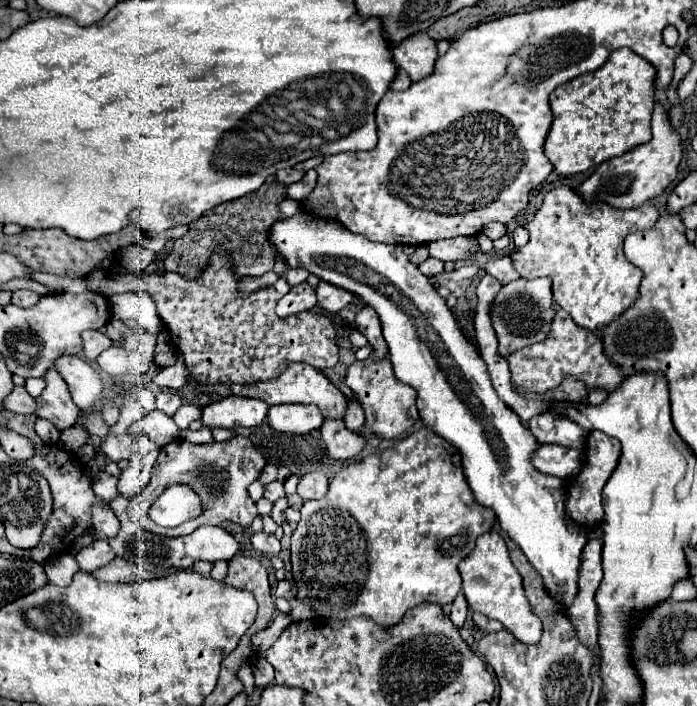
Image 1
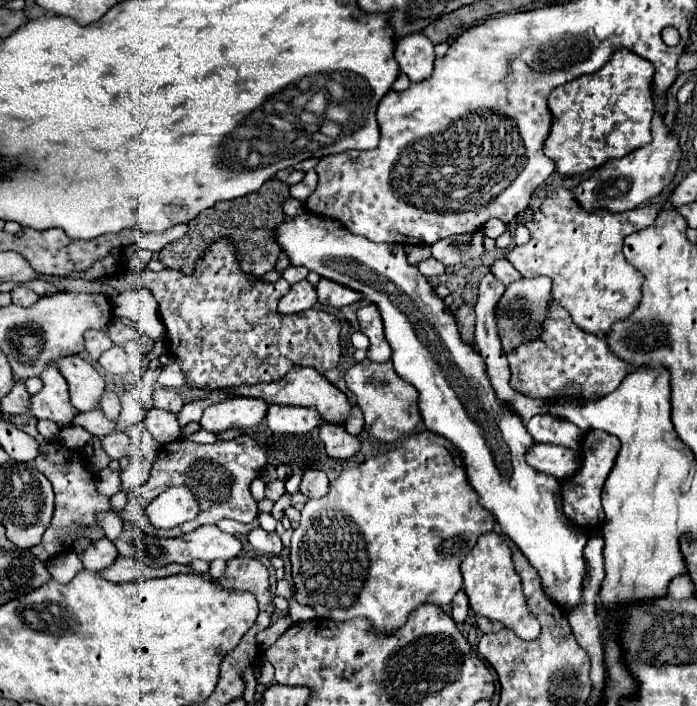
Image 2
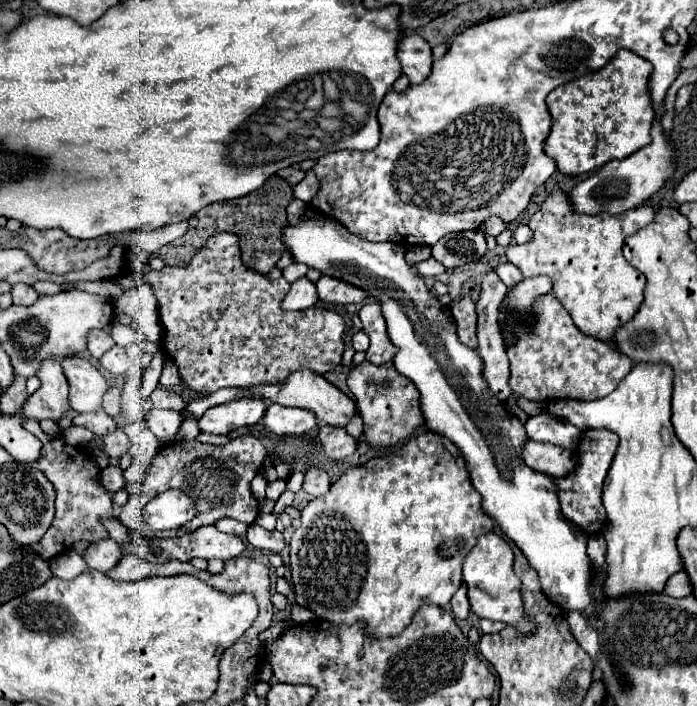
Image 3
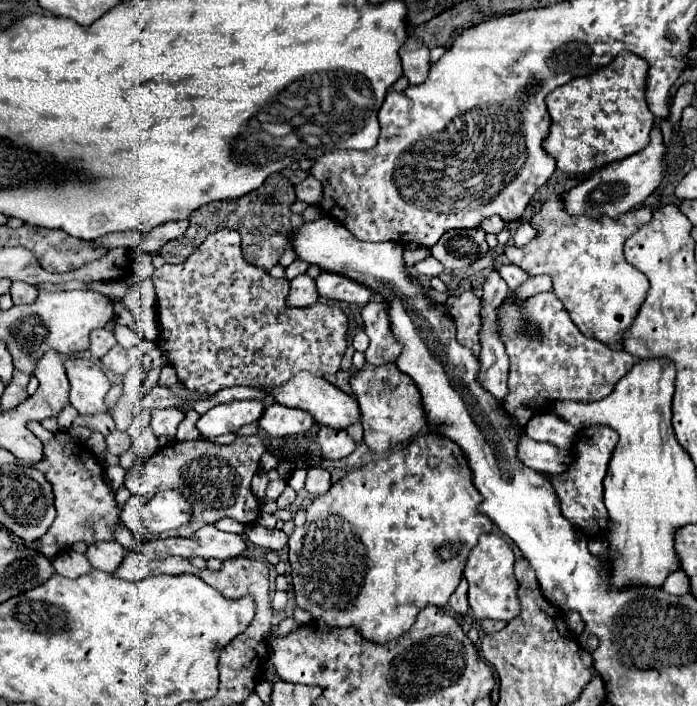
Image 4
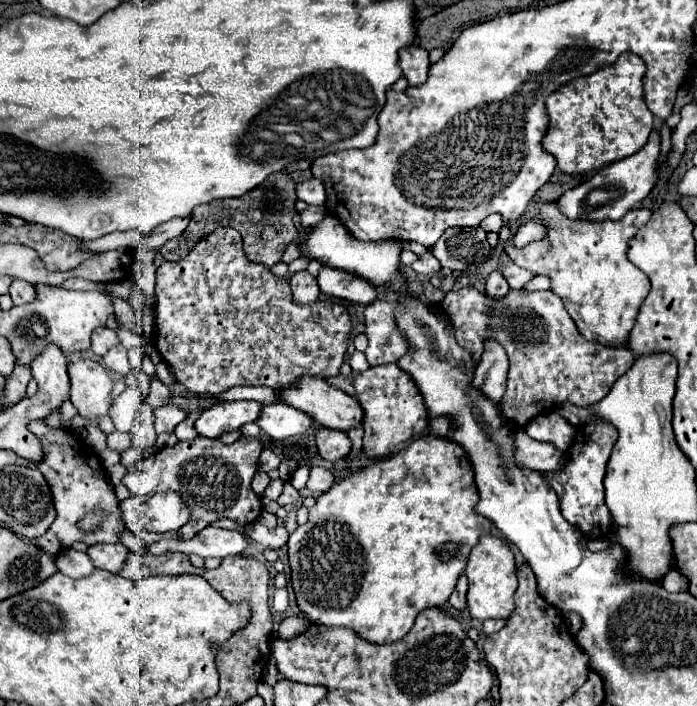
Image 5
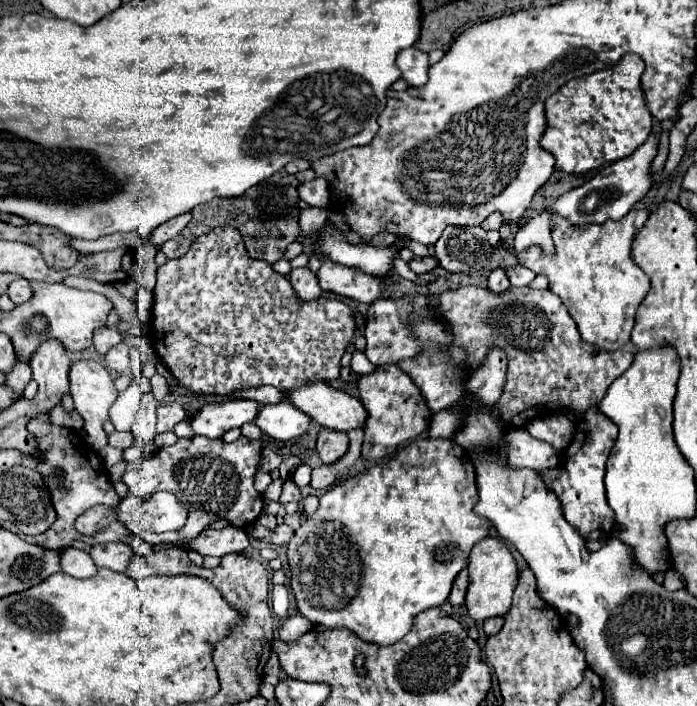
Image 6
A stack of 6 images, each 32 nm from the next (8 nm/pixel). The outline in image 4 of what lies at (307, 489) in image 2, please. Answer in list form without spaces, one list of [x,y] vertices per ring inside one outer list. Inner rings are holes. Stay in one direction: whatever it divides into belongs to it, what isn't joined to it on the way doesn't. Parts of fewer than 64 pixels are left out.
[[[310,468],[308,470],[308,478],[306,478],[306,490],[312,494],[312,496],[320,496],[324,492],[328,492],[332,486],[332,476],[328,470],[324,468]]]

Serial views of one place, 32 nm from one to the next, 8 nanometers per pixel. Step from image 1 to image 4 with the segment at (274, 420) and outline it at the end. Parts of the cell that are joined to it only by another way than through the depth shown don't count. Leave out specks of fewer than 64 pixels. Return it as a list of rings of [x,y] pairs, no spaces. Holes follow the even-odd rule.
[[[278,402],[266,406],[262,418],[258,420],[258,426],[276,438],[304,434],[312,428],[312,424],[314,424],[314,418],[308,412],[282,406]]]

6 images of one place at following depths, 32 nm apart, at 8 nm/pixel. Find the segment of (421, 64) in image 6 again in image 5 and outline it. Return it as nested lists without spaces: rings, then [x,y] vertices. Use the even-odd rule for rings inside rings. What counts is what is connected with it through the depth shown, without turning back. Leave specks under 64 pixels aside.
[[[416,44],[402,48],[398,54],[398,64],[410,86],[420,86],[426,82],[430,62],[428,62],[428,52],[424,52],[424,48]]]

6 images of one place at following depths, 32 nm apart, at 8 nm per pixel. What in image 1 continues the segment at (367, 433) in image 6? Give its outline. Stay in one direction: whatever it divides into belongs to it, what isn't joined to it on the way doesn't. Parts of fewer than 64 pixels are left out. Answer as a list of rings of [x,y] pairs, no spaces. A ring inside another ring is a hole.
[[[372,360],[354,362],[346,372],[346,386],[356,394],[360,406],[366,414],[366,426],[384,440],[394,440],[402,432],[410,432],[418,422],[416,408],[416,390],[394,376],[390,360]]]

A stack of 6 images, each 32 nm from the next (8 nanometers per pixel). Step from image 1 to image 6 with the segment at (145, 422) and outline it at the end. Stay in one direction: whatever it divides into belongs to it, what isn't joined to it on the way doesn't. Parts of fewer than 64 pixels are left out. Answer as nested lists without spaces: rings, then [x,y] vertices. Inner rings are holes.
[[[170,402],[170,404],[160,404],[158,406],[158,422],[156,422],[156,432],[168,432],[172,430],[178,422],[182,422],[188,416],[186,408],[180,402]]]

